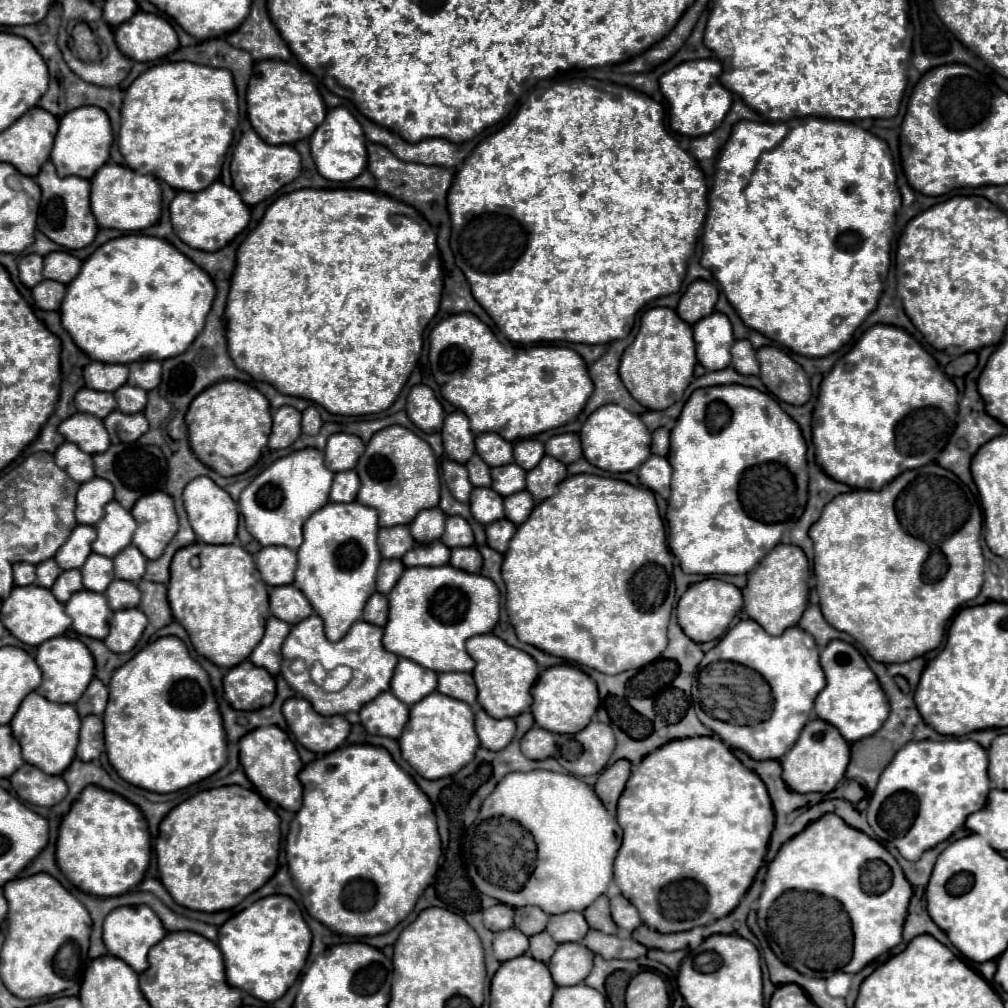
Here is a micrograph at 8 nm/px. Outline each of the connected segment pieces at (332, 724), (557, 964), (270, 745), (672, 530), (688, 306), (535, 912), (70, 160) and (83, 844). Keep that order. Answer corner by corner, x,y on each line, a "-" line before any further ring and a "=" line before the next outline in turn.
303,697
287,699
283,703
283,717
295,739
313,753
331,753
339,749
351,731
351,723
345,715
319,715
=
581,943
559,945
547,967
557,985
579,985
593,969
593,953
=
259,727
251,733
247,733
239,741
239,759
241,767
247,775
247,779
255,785
255,789
261,793
263,799
277,803
279,807
287,811
297,811
301,807
301,783
297,779
299,771
303,769
303,763
299,755
295,753
295,747
285,731
279,727
=
715,385
695,389
671,429
667,459
673,467
667,513
669,549
685,573
749,573
781,541
785,525
805,511
807,461
801,429
771,395
753,387
=
695,281
681,297
677,305
677,313
679,317
683,317
683,321
687,321
689,325
695,325
695,321
715,311
717,297
719,297
719,291
709,281
=
521,907
515,911
515,927
523,931
527,937
541,933
549,921
549,915
539,907
=
95,107
73,109
59,121
59,131
55,135
55,145
51,151
51,163
55,165
59,177
77,175
83,179
91,179
95,171
107,163
111,143
113,143
113,131
109,117
103,109
=
89,785
61,821
55,855
63,875
81,891
97,897
123,895
141,883
151,861
147,819
125,797

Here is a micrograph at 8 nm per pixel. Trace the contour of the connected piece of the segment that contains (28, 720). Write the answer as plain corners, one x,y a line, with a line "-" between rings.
29,693
11,721
13,735
23,749
23,759
29,765
43,769
43,773
47,775
61,775
63,769
71,765
79,743
79,727
81,727
81,717
77,715
73,705
59,705
47,701
39,693

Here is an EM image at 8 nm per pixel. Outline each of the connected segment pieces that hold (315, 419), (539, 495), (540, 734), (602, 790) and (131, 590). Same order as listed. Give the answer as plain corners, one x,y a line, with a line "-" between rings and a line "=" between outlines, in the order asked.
307,407
303,411
303,419
301,419
301,431
305,435
317,435
321,429
321,417
317,413
315,407
=
545,455
543,461
539,461
539,465
527,473
527,491
539,503
539,501
555,495
557,485
565,477
567,477
567,467
559,459
=
533,727
525,733
521,739
521,751
529,759
547,759
557,751
555,737
551,731
545,731
541,727
=
615,761
611,767
607,767
597,783
595,783
595,793
597,797
603,801
603,805
607,807
607,811
611,815
615,815
615,807
617,807
617,801
619,801
619,795
623,793
625,789
625,783
629,779
629,767
631,763
629,761
=
115,579
115,581
107,587
105,597
107,597
111,609
113,609
113,611
119,611
119,609
137,607
137,605
139,605
139,599
141,599
141,593
139,593
139,589
137,589
135,583

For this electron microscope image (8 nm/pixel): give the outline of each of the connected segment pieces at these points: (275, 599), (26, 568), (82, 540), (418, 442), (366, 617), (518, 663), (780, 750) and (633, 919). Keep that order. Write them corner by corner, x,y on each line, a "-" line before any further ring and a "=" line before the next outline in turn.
293,585
273,587
269,593
269,601
271,601
271,613
289,625
295,625
305,617
313,615
313,607
307,601
307,597
=
15,563
13,565
13,579
17,587
33,585
35,583
35,565
31,563
=
77,525
69,539
59,547
55,561
61,569
81,569
85,559
91,555
91,543
95,541
95,529
89,525
=
391,425
377,431
367,443
367,449
359,459
355,471
361,479
357,501
377,509
381,527
409,525
419,511
439,505
441,481
435,453
427,441
417,437
407,427
=
373,593
363,609
363,621
383,627
387,623
387,597
381,593
=
485,633
485,635
475,635
469,637
465,641
467,653
473,657
475,661
475,669
473,669
473,679
477,685
477,703
495,719
503,719
503,717
517,717
523,711
527,711
531,707
531,687
539,675
539,665
537,661
527,655
521,649
515,649
511,645
507,645
501,637
493,635
493,633
=
745,619
739,621
733,629
729,629
727,635
717,643
717,647
705,653
701,663
713,663
713,661
735,661
761,673
765,681
771,685
775,705
771,717
753,727
741,727
717,721
697,707
699,721
705,727
709,727
713,733
717,733
727,745
745,751
755,761
781,759
787,753
787,749
791,749
791,745
795,743
795,737
799,737
803,725
809,721
813,701
819,695
819,691
825,687
825,675
819,665
819,649
815,645
815,639
809,633
803,633
803,629
799,627
789,627
785,629
783,635
771,637
763,631
759,623
=
617,895
611,899
611,915
617,927
627,933
633,933
641,925
637,909
623,895

